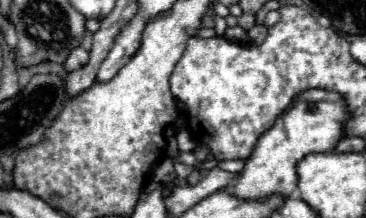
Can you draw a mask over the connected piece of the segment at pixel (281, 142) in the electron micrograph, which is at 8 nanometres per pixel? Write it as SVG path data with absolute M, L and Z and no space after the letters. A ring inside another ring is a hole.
M308 90L296 96L294 104L276 118L274 126L268 132L260 136L244 164L244 170L236 174L236 182L228 190L242 200L264 202L274 194L288 198L298 182L296 162L314 152L330 152L336 146L336 142L344 136L346 116L348 112L344 98L336 92Z

